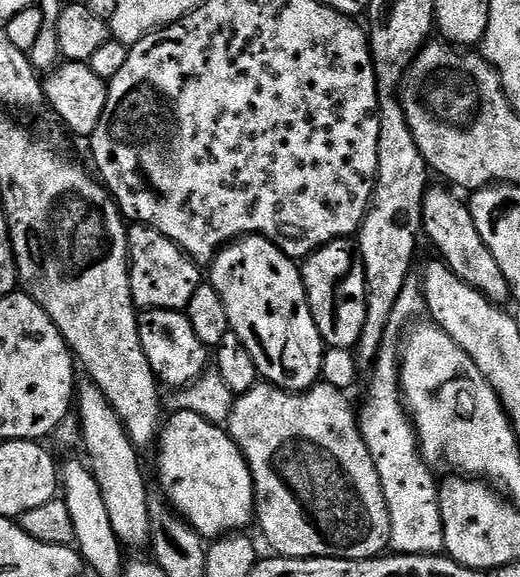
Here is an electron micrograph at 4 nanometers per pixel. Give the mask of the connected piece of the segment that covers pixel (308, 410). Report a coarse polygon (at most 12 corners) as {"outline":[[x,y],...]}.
{"outline":[[259,382],[229,437],[278,556],[372,560],[391,518],[350,397]]}

